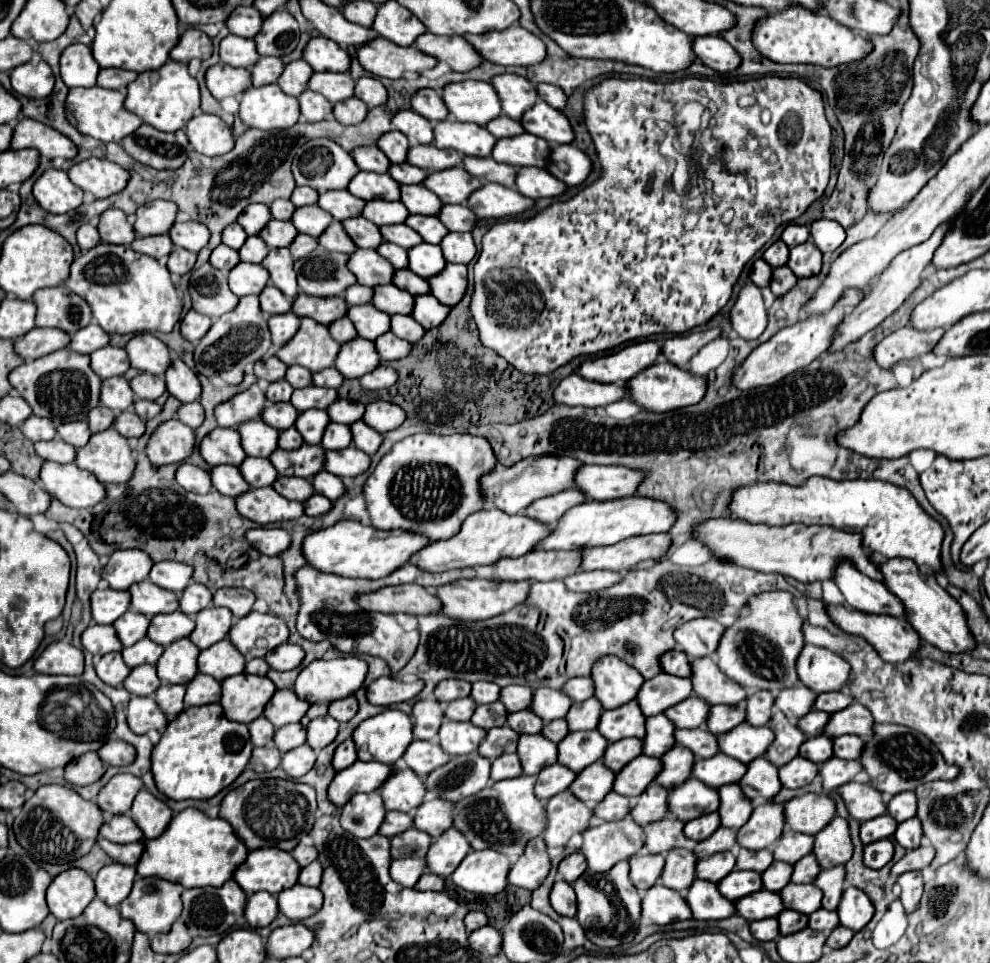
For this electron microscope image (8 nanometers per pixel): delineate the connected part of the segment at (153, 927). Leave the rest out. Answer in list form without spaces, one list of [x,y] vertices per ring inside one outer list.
[[[136,876],[136,884],[134,884],[128,900],[124,900],[124,904],[120,904],[120,914],[124,918],[132,920],[138,932],[144,932],[148,936],[170,932],[172,924],[176,922],[176,918],[182,912],[182,900],[180,900],[182,892],[184,892],[184,888],[176,882],[168,882],[168,880],[160,880],[160,878],[152,878],[152,876],[150,878]]]

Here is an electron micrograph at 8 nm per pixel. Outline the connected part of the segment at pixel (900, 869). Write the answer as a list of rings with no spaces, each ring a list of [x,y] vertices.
[[[924,838],[920,848],[916,848],[916,850],[908,850],[906,856],[904,856],[900,862],[894,864],[894,868],[892,868],[892,876],[898,878],[900,874],[904,874],[904,872],[908,872],[908,870],[922,870],[922,868],[930,866],[930,862],[934,860],[934,854],[936,854],[936,850],[932,848],[930,840]]]

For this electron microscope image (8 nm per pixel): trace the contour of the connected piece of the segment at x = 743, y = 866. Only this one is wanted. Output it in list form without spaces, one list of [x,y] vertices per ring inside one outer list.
[[[742,848],[738,858],[736,858],[736,868],[738,870],[756,870],[756,872],[764,872],[764,868],[768,868],[774,862],[774,856],[770,850],[746,850]]]

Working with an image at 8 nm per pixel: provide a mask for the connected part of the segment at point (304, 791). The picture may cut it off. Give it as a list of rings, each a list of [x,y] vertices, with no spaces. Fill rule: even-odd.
[[[266,778],[250,780],[240,788],[226,794],[220,806],[220,818],[228,820],[238,834],[238,838],[250,848],[258,850],[264,846],[276,846],[280,850],[294,850],[302,834],[308,834],[314,824],[316,814],[316,792],[308,784],[298,784],[292,780]]]

